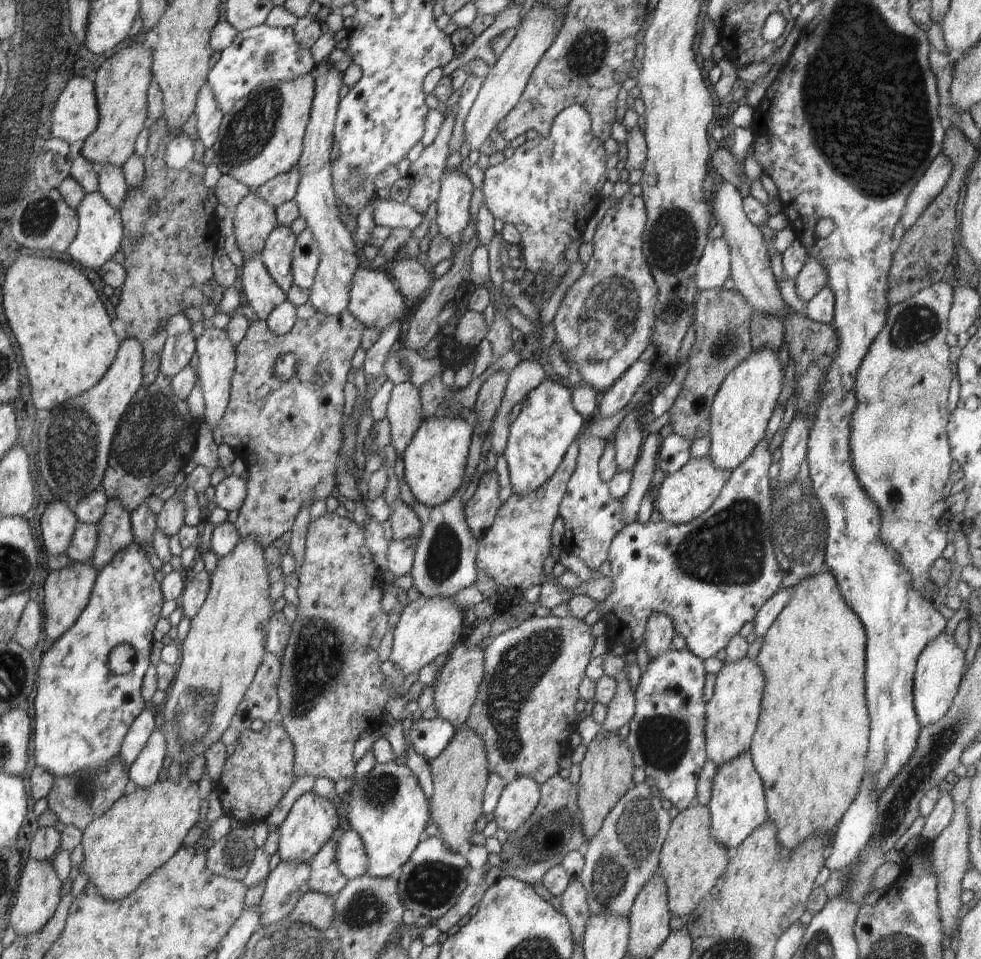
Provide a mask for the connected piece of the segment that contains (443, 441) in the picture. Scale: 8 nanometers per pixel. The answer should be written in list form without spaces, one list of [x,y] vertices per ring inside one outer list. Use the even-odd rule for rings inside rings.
[[[444,415],[443,417],[424,418],[422,424],[415,430],[410,444],[403,452],[404,479],[408,483],[416,502],[426,505],[428,509],[440,506],[449,501],[456,490],[464,484],[464,474],[466,474],[466,460],[469,455],[469,446],[473,428],[468,420],[464,420],[460,415]]]

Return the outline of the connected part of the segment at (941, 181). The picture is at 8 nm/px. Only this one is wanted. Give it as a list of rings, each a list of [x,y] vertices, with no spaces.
[[[942,152],[930,163],[922,178],[908,195],[905,212],[900,220],[905,229],[910,228],[929,202],[943,191],[952,169],[952,161]]]

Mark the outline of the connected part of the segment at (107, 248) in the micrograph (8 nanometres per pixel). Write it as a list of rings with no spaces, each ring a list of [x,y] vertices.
[[[98,190],[85,193],[79,207],[75,208],[78,217],[78,230],[74,240],[70,243],[67,253],[92,270],[98,270],[105,262],[112,260],[112,256],[121,249],[123,226],[121,214],[104,198]]]

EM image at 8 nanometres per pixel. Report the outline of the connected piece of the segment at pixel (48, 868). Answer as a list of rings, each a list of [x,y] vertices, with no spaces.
[[[27,860],[20,873],[18,888],[10,912],[10,926],[18,935],[29,935],[40,930],[52,918],[61,901],[63,882],[58,879],[50,860]]]

